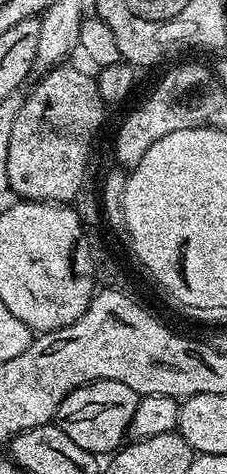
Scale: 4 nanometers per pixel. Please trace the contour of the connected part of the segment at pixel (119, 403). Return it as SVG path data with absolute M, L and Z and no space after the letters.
M96 380L65 395L55 423L71 442L75 442L75 446L83 446L83 450L98 454L112 454L126 443L130 435L129 427L135 418L138 399L137 392L131 390L131 386L123 386L123 382Z

